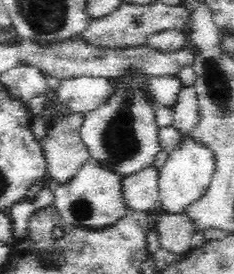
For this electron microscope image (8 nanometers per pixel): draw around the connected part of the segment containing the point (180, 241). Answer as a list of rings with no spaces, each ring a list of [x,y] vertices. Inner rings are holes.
[[[160,212],[153,226],[160,235],[160,248],[175,254],[186,254],[190,250],[190,241],[196,229],[189,217]]]

